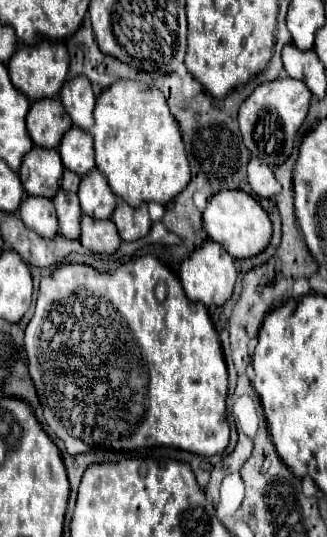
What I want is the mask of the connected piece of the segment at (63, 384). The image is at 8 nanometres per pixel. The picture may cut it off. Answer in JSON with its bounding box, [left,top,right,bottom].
[26,255,230,455]

